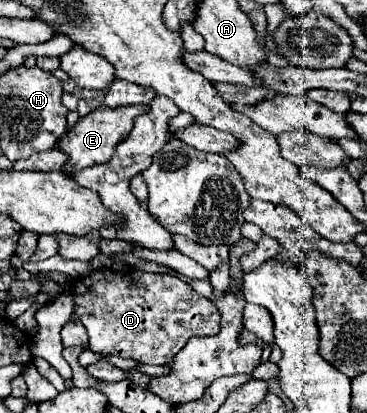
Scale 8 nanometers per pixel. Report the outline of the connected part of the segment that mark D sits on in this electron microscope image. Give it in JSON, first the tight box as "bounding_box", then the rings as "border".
{"bounding_box":[70,269,220,365],"border":[[[136,269],[94,271],[92,287],[78,281],[70,293],[76,303],[72,319],[84,323],[90,335],[88,349],[96,353],[166,365],[188,339],[220,333],[220,313],[216,305],[172,275],[142,273]]]}

